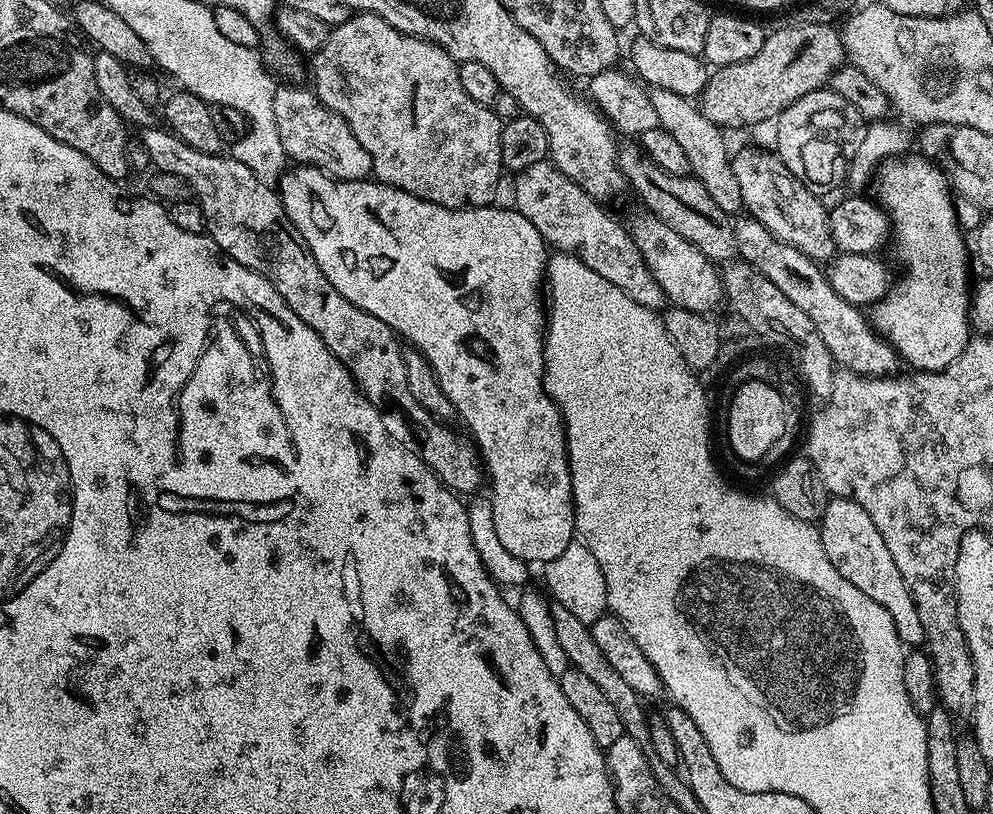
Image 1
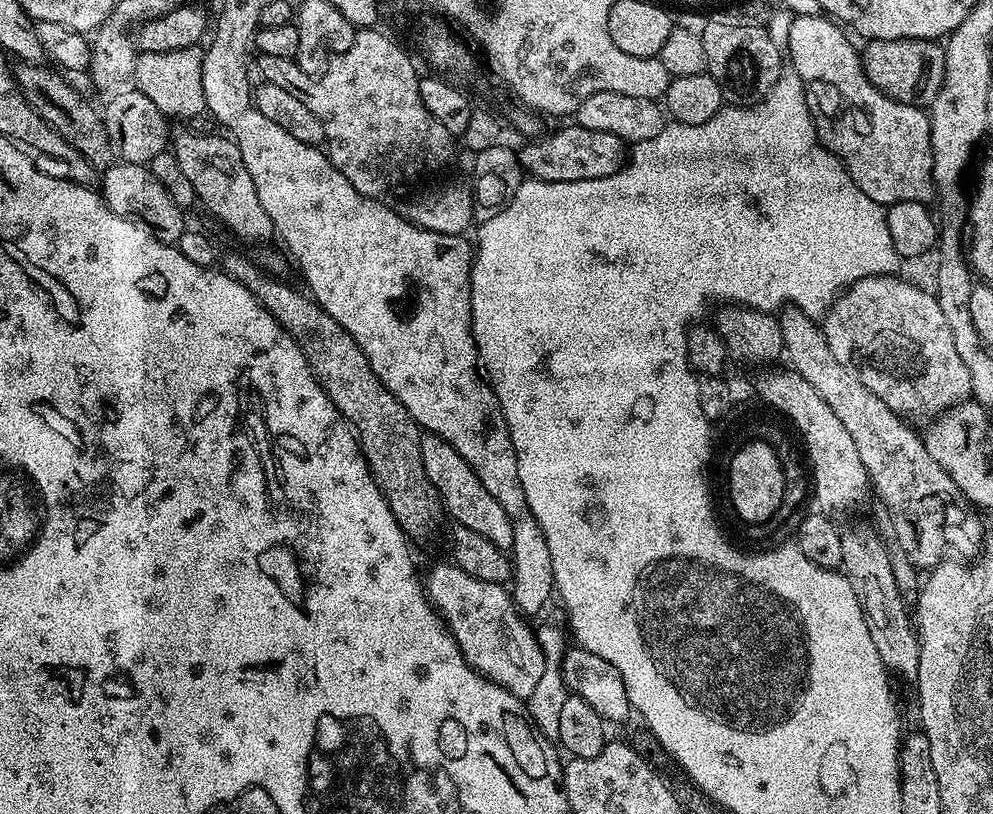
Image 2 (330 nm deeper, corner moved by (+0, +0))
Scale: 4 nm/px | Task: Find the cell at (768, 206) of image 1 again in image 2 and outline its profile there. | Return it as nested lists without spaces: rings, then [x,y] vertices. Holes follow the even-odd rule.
[[[896,274],[867,276],[844,289],[822,317],[826,346],[830,346],[834,358],[838,358],[838,362],[842,362],[842,366],[846,366],[848,371],[860,379],[862,386],[866,386],[866,390],[878,394],[878,398],[882,398],[882,402],[886,402],[886,406],[890,406],[890,410],[894,410],[897,416],[907,418],[909,421],[920,420],[923,416],[935,418],[941,412],[945,412],[947,408],[953,408],[956,404],[961,404],[963,400],[971,397],[970,370],[966,370],[966,362],[962,362],[962,358],[958,358],[958,349],[954,346],[954,334],[950,334],[950,325],[946,322],[946,314],[942,314],[942,306],[938,306],[935,295],[929,289],[927,292],[926,289],[919,288],[918,285],[911,284],[908,280],[899,280],[898,277],[899,275]]]

